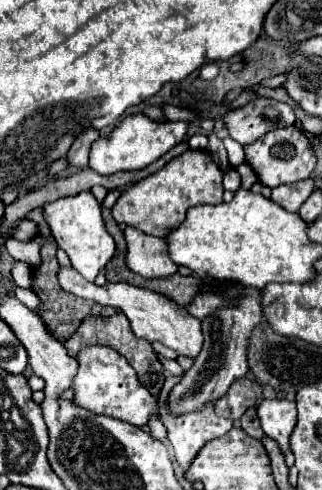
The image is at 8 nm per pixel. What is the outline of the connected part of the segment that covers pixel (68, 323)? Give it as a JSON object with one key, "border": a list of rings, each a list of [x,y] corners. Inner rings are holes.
{"border":[[[35,208],[27,214],[29,220],[37,222],[39,224],[39,234],[41,236],[47,236],[49,242],[41,248],[41,258],[43,258],[43,264],[39,270],[33,272],[33,290],[37,292],[37,296],[41,298],[43,306],[39,310],[39,316],[45,320],[49,332],[55,336],[55,338],[61,338],[61,340],[67,340],[69,336],[75,334],[75,330],[79,328],[79,322],[85,318],[85,316],[111,316],[115,314],[117,310],[107,310],[103,306],[97,306],[97,304],[91,304],[91,302],[85,302],[85,300],[79,300],[79,310],[77,310],[77,302],[75,302],[75,296],[71,296],[69,292],[65,292],[59,282],[57,282],[57,256],[55,256],[55,250],[57,250],[57,244],[55,240],[51,238],[51,230],[47,226],[47,222],[43,220],[43,210],[41,208]]]}

